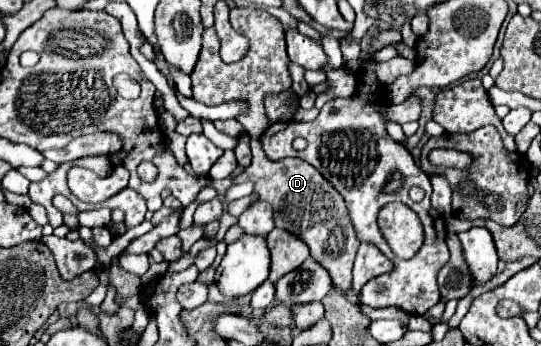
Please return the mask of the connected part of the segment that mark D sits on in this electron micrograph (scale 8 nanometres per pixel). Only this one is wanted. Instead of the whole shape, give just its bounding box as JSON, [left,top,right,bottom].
[234,139,360,289]

